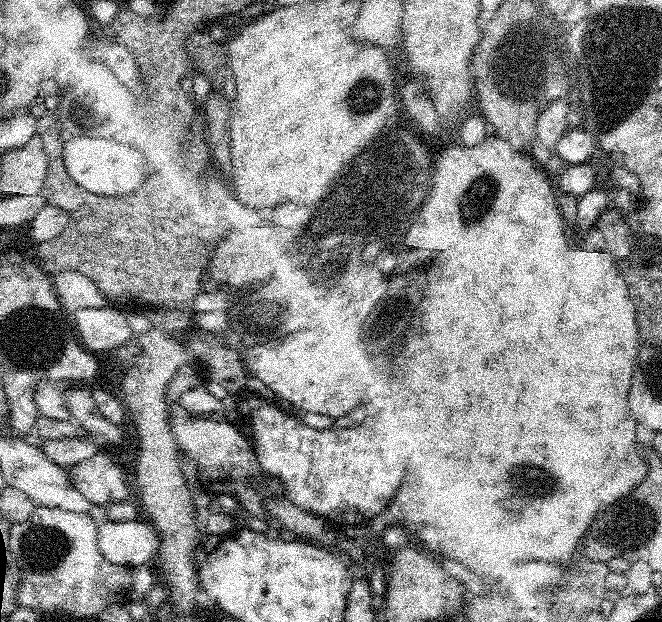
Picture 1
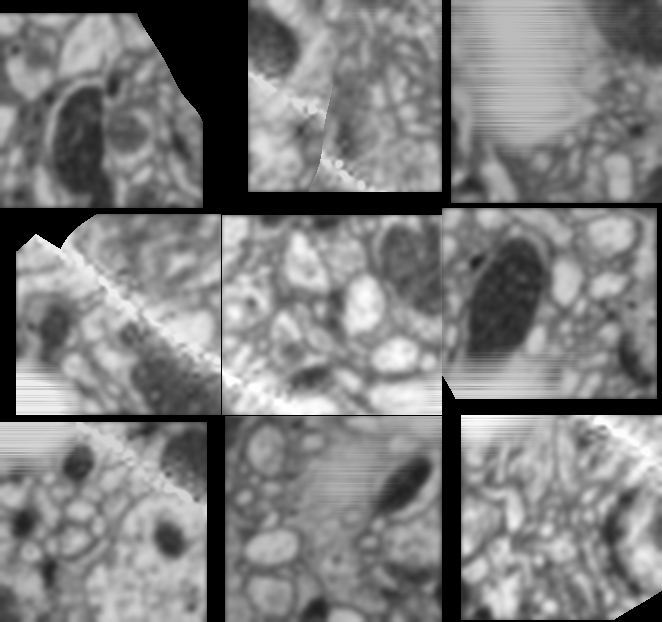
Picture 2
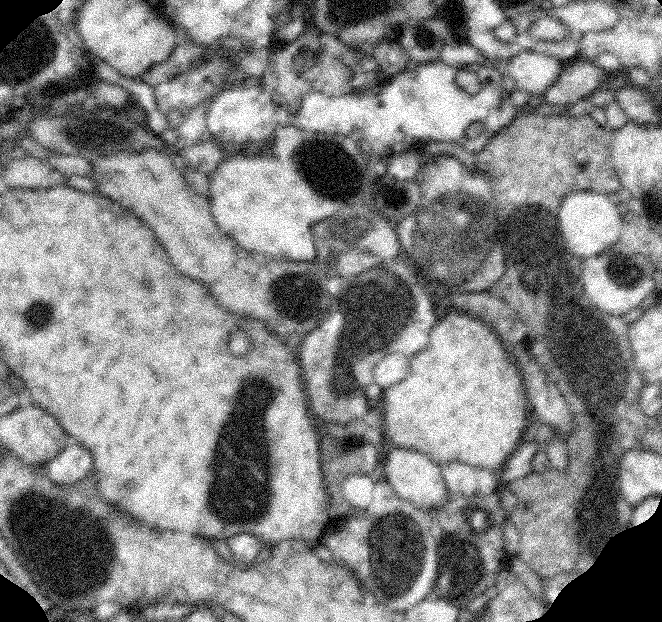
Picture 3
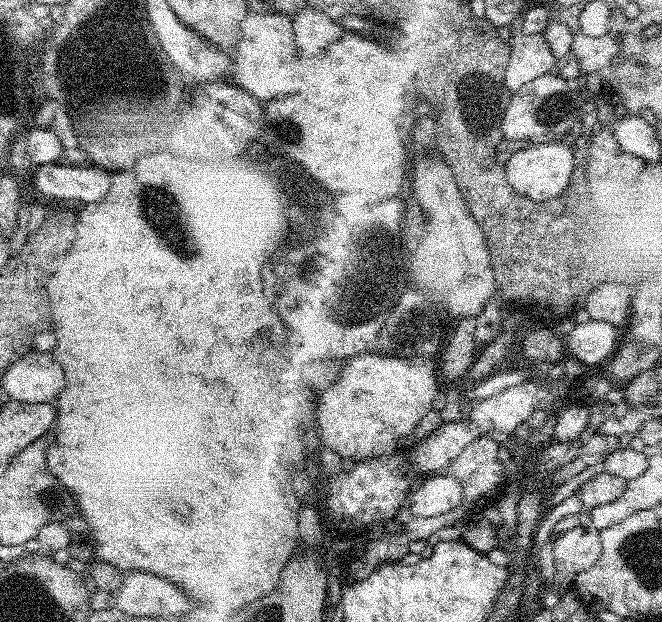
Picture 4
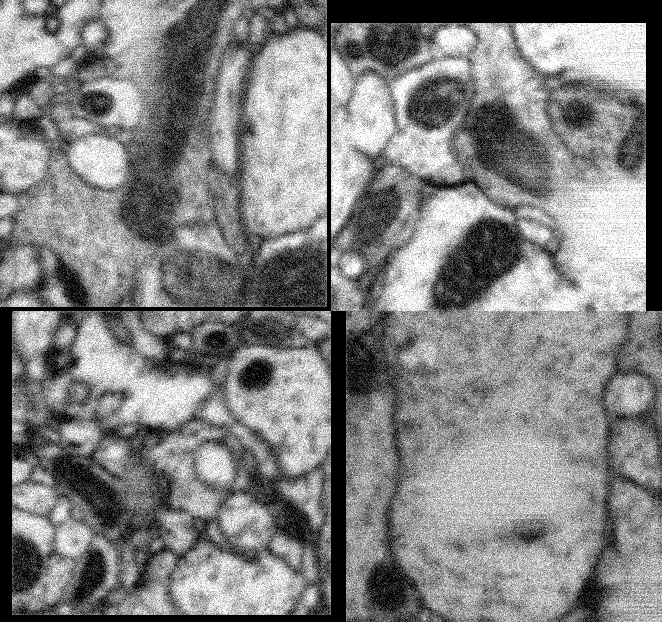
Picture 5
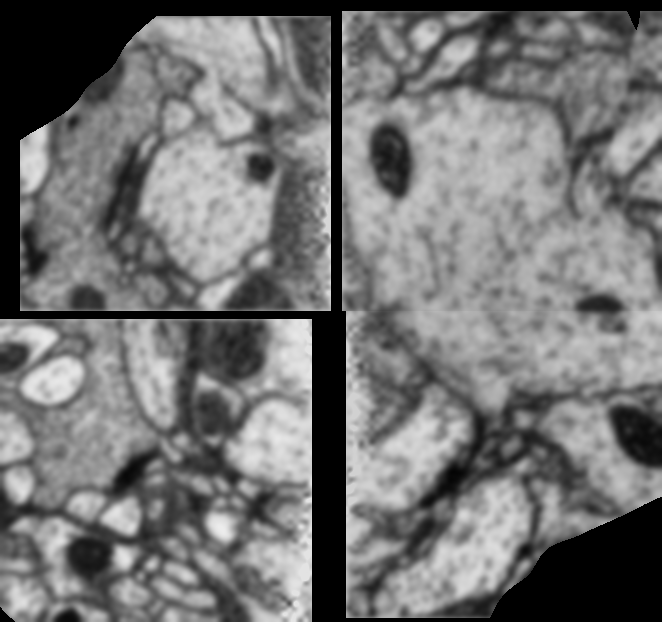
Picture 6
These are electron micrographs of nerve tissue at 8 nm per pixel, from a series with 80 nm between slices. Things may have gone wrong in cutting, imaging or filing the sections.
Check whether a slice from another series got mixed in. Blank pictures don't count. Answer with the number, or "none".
2

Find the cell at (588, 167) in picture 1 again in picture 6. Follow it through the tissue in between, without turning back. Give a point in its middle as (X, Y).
(460, 49)

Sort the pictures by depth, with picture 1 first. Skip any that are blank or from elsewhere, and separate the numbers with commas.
1, 6, 4, 5, 3

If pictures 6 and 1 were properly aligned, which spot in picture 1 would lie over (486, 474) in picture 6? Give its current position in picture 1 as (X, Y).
(339, 555)

